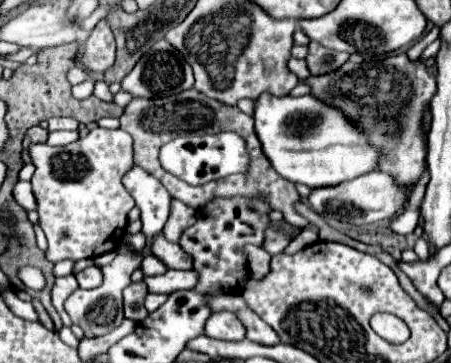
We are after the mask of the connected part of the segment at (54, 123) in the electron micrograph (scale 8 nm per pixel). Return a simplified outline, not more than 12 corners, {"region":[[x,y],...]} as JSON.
{"region":[[50,118],[48,130],[78,130],[72,118]]}

